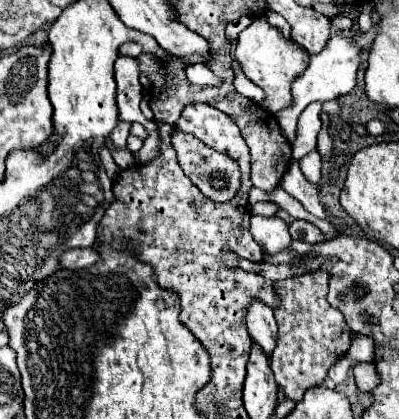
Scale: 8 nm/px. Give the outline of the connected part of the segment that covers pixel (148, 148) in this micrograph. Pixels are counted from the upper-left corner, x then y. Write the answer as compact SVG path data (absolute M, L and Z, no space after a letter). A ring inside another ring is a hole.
M146 127L146 131L148 131L148 139L135 154L138 163L148 163L158 155L158 127Z

